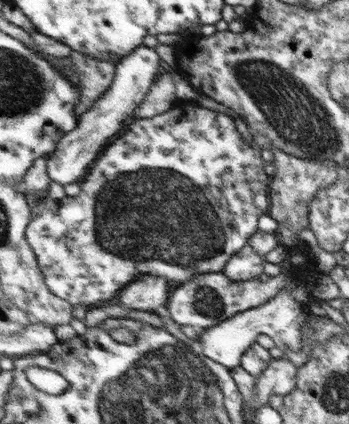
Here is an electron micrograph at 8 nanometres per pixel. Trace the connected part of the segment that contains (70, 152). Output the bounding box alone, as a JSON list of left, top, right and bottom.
[44,44,162,187]

